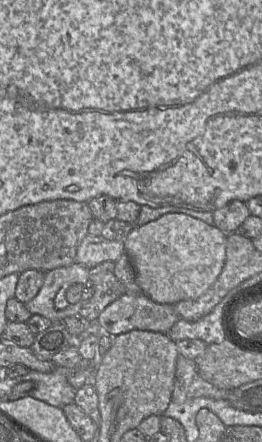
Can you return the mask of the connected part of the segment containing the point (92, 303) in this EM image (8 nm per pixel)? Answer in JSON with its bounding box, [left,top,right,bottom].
[79,261,125,321]

